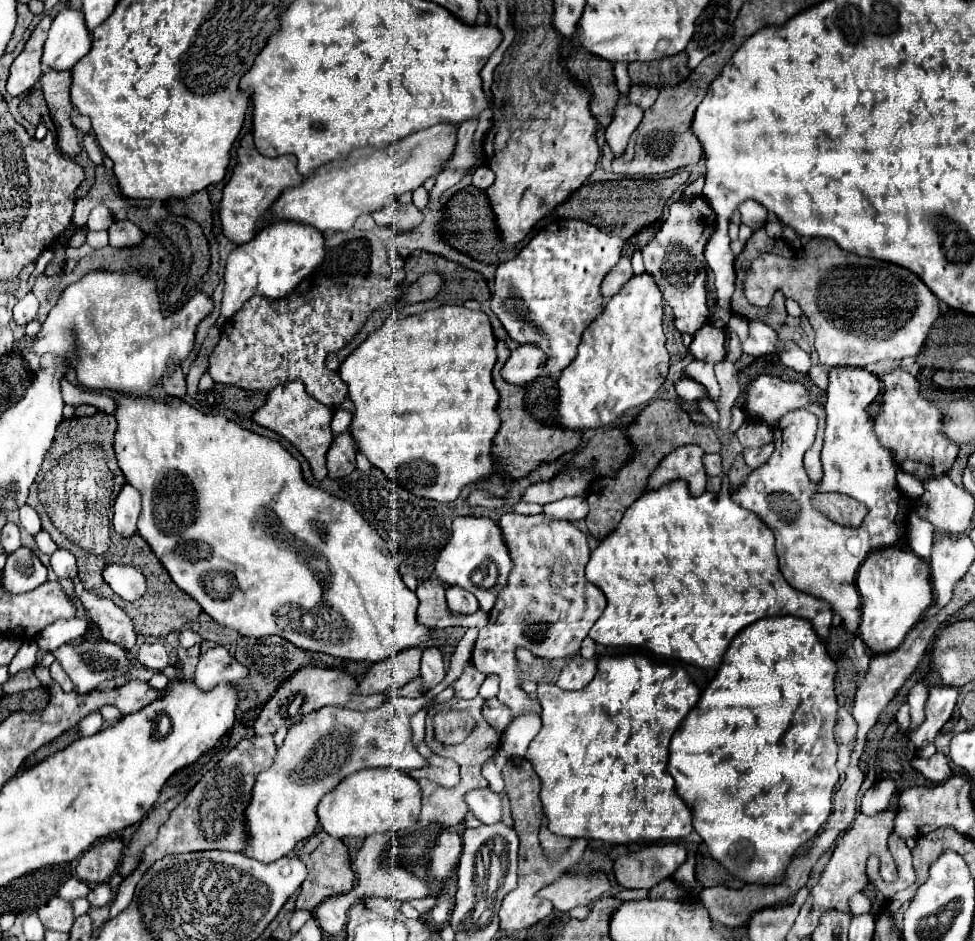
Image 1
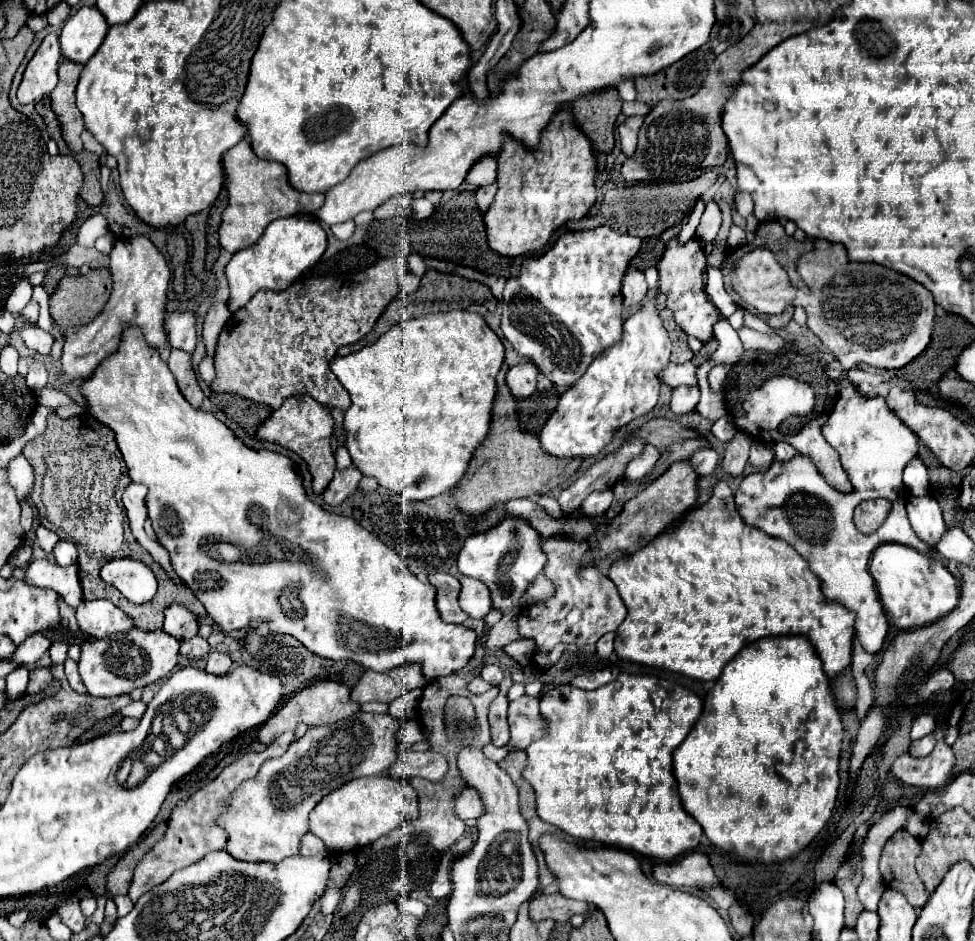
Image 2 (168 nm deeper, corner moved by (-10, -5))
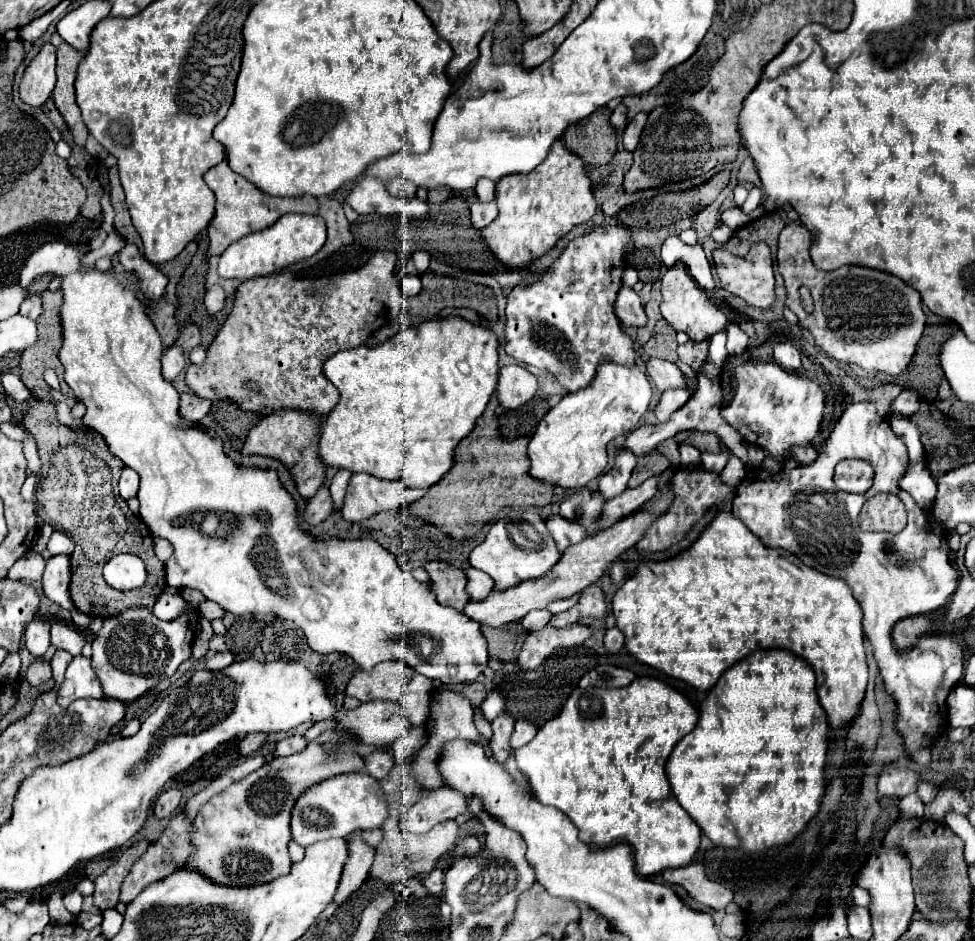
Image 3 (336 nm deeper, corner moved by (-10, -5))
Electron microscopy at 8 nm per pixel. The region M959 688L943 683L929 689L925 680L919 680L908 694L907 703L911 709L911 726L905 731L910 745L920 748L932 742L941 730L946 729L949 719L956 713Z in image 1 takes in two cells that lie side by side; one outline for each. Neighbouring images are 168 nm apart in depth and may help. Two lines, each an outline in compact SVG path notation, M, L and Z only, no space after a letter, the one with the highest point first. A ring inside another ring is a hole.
M919 680L908 694L907 703L911 709L911 726L905 731L907 736L925 720L925 703L929 696L929 687L925 680Z
M943 683L929 690L925 703L925 720L909 735L910 745L920 748L932 742L941 730L946 729L949 719L956 713L959 688L946 686Z

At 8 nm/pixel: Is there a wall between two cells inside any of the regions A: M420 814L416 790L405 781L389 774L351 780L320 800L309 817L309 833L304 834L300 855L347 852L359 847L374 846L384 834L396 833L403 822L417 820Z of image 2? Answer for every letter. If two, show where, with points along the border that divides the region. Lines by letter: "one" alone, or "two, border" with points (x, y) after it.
A: two, border (309, 832), (315, 834), (323, 842), (328, 852)

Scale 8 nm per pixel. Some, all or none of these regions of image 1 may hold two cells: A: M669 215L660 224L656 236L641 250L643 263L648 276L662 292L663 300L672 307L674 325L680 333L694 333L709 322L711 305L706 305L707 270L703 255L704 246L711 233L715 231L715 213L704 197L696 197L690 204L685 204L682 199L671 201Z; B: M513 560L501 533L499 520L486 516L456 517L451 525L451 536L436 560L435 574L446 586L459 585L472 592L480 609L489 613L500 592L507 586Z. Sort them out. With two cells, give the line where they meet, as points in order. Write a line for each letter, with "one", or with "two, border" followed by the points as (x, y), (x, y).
A: one
B: one

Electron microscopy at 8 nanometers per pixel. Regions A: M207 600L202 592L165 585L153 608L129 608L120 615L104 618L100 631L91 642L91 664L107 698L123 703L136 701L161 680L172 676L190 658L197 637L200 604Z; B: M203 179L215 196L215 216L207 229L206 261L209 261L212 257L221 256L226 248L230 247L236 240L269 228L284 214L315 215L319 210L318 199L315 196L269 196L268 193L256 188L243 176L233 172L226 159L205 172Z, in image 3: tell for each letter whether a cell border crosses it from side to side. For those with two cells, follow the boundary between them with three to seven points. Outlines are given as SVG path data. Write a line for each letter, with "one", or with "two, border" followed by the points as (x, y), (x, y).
A: two, border (179, 589), (184, 607), (174, 619), (160, 619), (151, 608)
B: one

